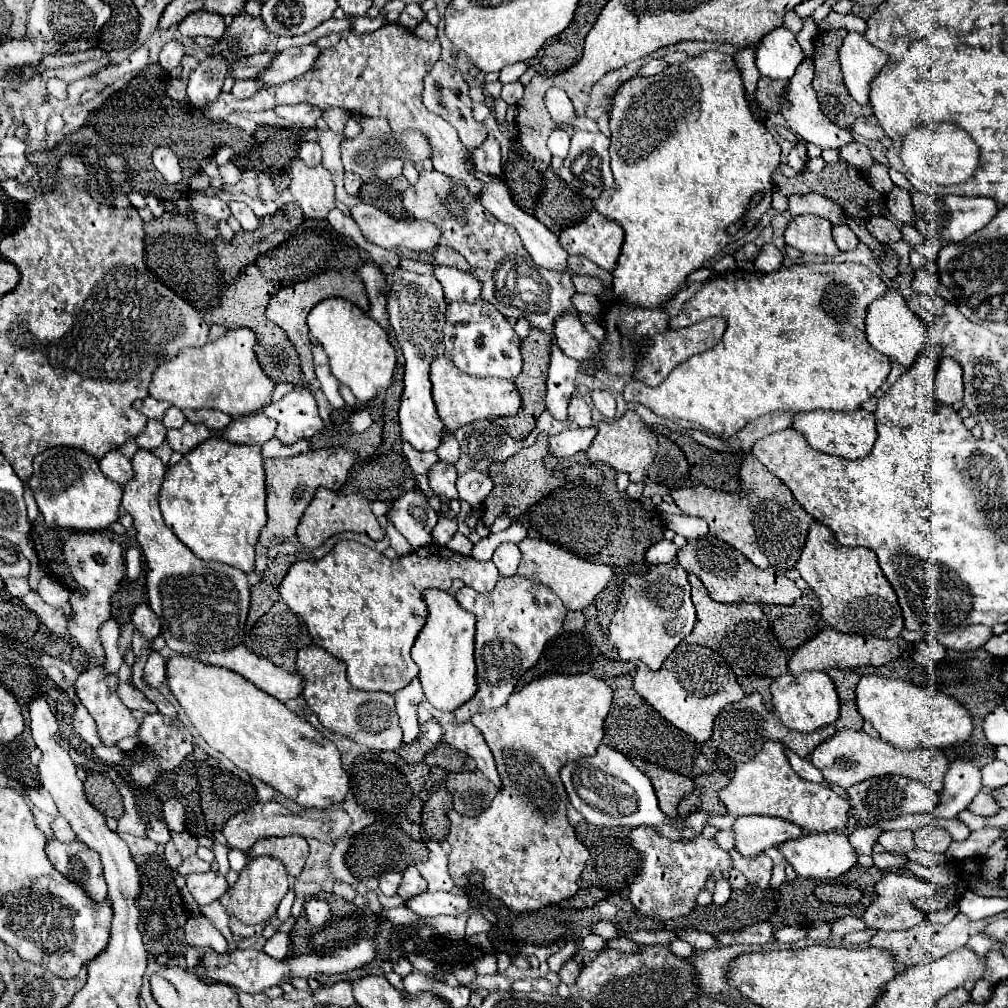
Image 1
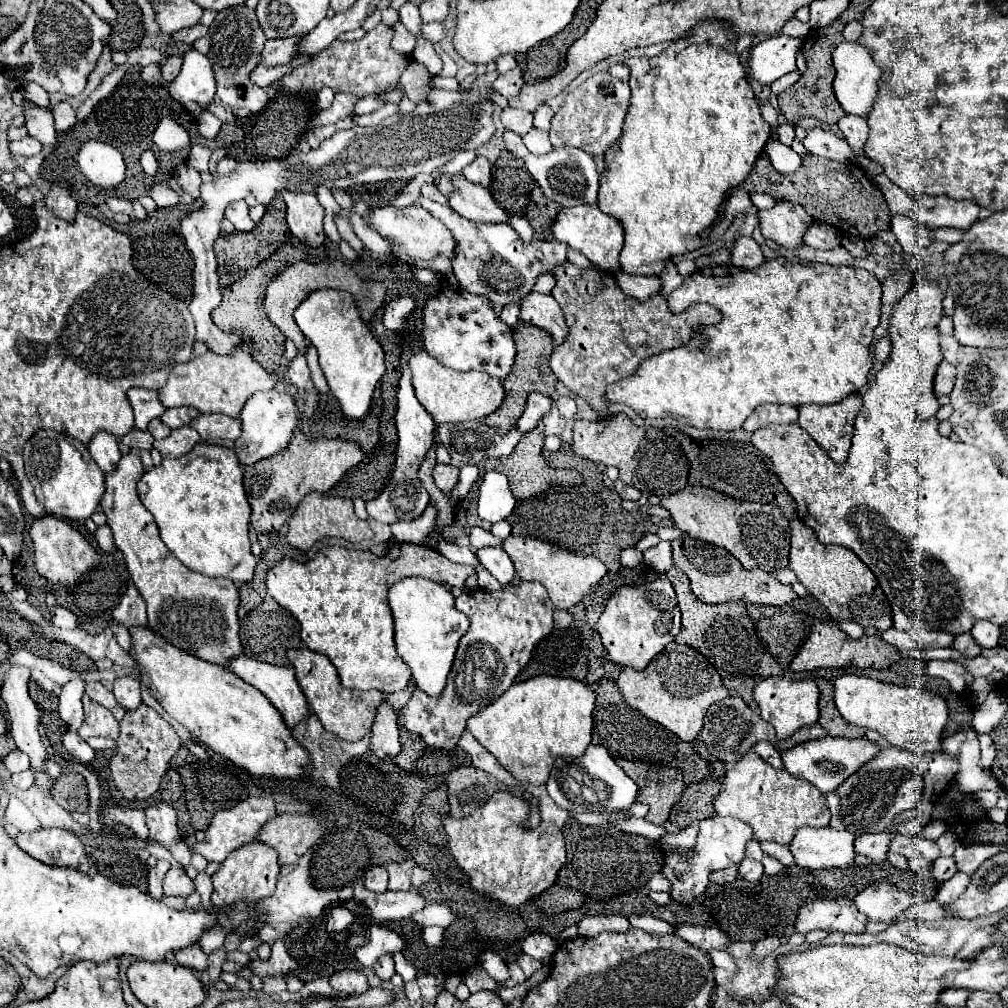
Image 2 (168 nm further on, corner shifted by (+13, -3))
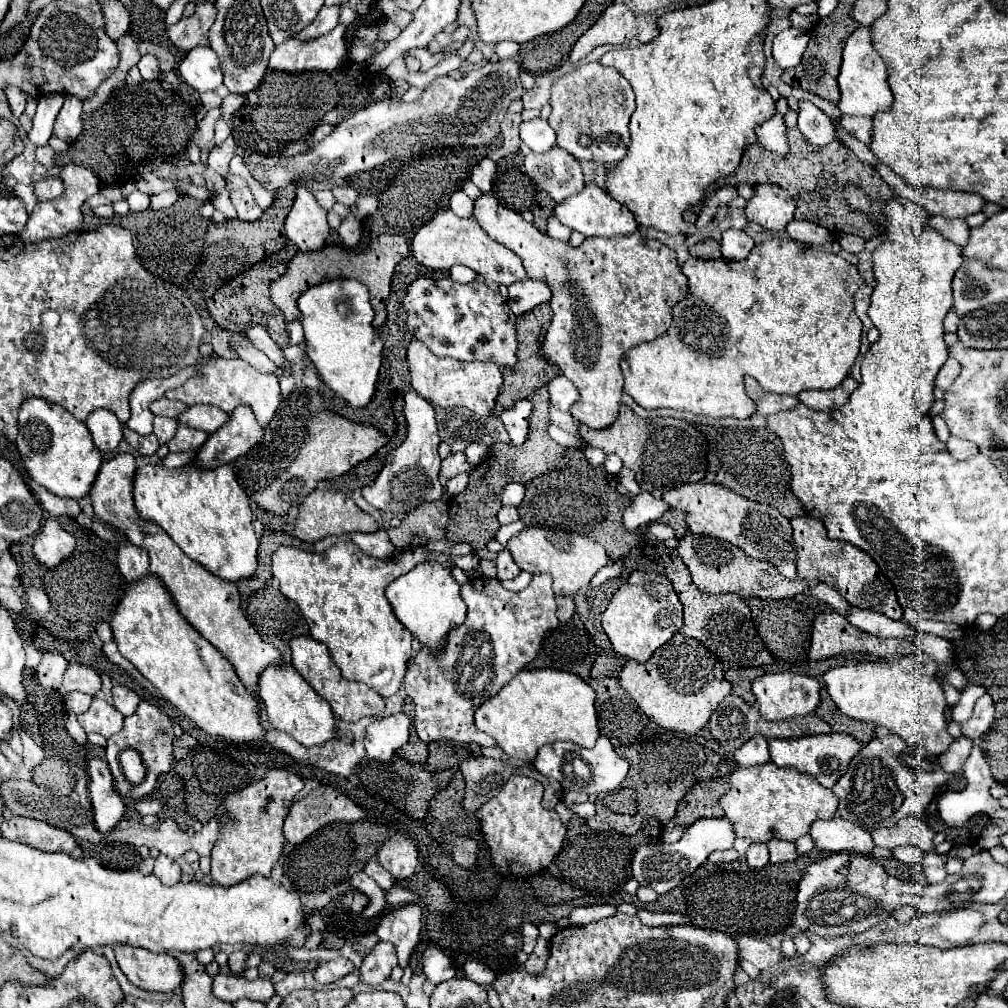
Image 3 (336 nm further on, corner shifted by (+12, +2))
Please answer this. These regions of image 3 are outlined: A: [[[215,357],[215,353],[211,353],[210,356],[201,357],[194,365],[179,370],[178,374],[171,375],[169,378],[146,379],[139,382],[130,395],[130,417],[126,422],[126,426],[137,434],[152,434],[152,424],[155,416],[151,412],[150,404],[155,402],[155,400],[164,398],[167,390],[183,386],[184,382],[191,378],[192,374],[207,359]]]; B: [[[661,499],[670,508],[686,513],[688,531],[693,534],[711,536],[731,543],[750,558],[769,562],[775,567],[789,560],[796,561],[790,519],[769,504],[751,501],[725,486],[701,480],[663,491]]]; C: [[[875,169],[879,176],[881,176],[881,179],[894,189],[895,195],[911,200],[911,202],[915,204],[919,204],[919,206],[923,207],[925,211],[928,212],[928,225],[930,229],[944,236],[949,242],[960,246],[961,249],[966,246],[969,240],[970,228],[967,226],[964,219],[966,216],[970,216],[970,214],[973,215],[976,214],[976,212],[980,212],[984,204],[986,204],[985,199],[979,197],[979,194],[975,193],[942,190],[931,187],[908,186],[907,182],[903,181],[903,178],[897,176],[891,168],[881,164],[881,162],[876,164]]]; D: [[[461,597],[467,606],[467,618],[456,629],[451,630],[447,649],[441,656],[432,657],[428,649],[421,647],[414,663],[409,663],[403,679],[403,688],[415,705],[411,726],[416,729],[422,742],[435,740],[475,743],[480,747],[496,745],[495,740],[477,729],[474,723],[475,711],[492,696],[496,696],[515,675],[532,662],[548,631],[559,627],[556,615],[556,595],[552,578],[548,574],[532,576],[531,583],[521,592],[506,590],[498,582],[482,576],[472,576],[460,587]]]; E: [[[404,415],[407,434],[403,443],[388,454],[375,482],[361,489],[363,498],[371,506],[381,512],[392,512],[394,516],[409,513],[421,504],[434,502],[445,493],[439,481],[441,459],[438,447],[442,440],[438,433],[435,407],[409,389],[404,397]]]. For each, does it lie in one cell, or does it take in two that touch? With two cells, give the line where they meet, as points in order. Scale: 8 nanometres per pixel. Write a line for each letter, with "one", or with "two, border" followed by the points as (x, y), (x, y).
A: one
B: one
C: two, border (929, 215), (936, 214), (947, 218), (963, 219)
D: one
E: one

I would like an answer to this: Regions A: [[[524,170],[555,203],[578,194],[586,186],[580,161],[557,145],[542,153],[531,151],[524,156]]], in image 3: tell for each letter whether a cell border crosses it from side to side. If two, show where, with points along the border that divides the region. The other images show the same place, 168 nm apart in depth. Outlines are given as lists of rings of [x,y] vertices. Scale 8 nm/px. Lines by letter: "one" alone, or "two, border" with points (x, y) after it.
A: one

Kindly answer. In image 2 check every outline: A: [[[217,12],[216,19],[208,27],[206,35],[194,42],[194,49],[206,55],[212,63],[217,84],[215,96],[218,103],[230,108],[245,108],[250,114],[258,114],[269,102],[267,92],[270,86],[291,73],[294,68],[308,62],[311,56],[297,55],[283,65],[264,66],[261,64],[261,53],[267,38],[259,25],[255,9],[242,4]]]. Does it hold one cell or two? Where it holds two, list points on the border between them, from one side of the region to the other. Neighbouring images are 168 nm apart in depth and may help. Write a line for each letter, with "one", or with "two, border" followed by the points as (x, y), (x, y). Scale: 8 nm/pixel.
A: two, border (260, 64), (251, 71), (249, 76), (253, 82), (267, 89)

